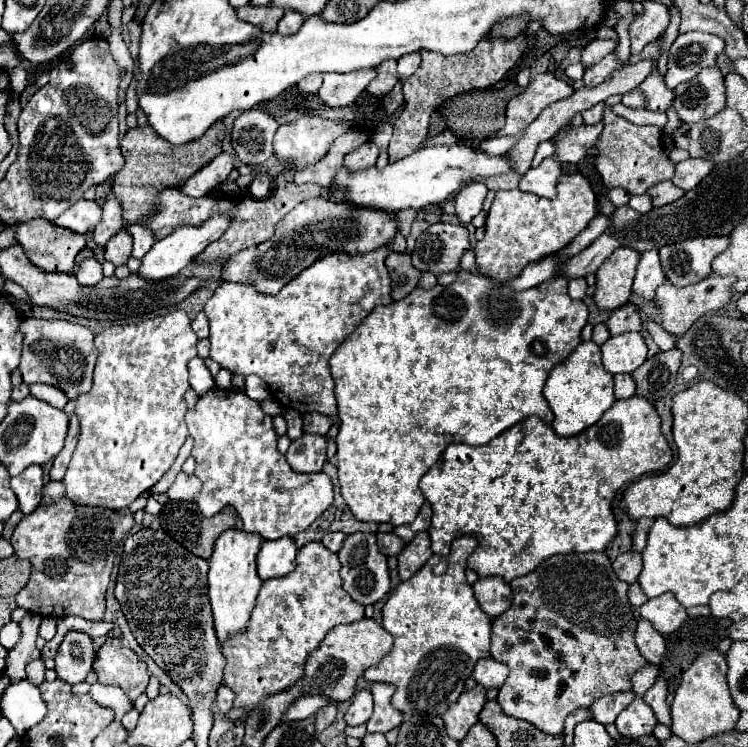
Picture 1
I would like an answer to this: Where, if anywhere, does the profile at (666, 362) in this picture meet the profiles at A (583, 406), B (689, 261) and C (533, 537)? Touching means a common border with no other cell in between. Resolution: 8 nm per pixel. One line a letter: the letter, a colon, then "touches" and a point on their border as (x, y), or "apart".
A: apart
B: apart
C: touches (644, 398)

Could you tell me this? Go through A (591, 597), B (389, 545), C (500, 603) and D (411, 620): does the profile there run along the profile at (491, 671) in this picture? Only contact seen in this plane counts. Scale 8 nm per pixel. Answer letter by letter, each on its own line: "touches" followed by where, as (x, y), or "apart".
A: touches (506, 665)
B: apart
C: apart
D: touches (476, 662)

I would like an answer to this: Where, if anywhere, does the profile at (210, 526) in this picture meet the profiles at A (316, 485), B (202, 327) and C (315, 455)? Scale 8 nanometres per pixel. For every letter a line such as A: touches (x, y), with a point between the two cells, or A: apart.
A: touches (217, 513)
B: apart
C: apart

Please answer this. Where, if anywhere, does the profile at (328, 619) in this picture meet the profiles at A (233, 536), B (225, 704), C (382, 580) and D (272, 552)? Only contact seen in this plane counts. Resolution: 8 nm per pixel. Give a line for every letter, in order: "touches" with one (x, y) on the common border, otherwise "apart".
A: touches (249, 617)
B: touches (232, 691)
C: touches (342, 583)
D: touches (287, 573)

